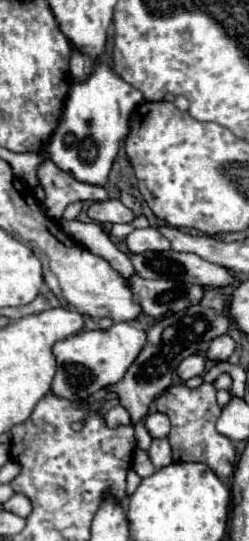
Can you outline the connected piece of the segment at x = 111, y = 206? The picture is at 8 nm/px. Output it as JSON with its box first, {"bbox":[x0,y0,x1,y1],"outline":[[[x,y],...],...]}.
{"bbox":[88,200,134,224],"outline":[[[104,200],[94,202],[88,208],[88,218],[98,224],[114,224],[114,222],[130,222],[134,220],[134,214],[130,208],[126,208],[120,200]]]}

